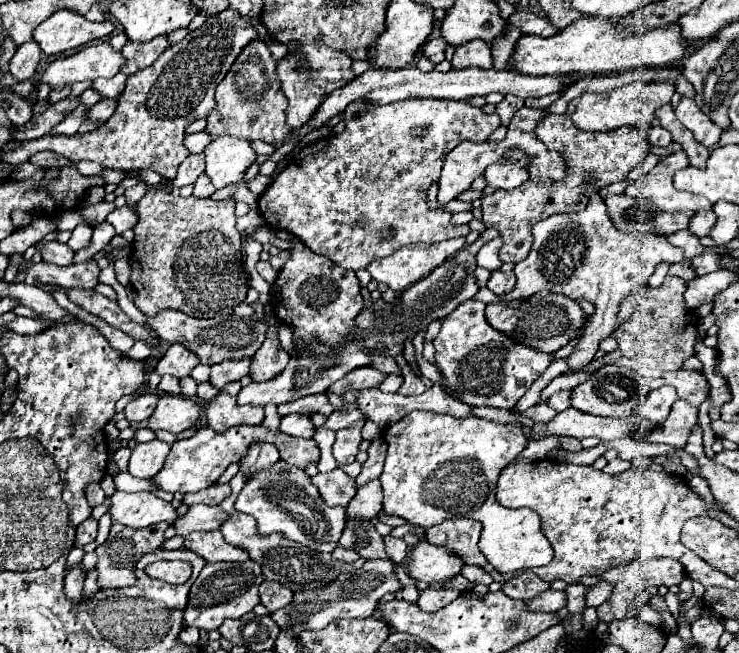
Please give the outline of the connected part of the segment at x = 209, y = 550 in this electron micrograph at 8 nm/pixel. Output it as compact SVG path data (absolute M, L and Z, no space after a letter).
M200 531L190 533L184 543L186 549L200 555L206 563L218 563L218 561L246 561L248 553L244 549L234 547L224 541L220 531Z

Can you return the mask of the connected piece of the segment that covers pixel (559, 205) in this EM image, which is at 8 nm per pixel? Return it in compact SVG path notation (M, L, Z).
M548 114L546 119L540 119L540 125L536 125L536 135L540 141L544 141L548 151L558 151L564 157L568 175L560 183L550 185L540 185L528 179L516 189L496 189L492 195L482 197L482 221L486 223L486 227L498 229L504 241L500 249L500 259L504 263L518 263L528 257L528 251L532 247L530 229L536 221L546 219L554 213L582 211L588 205L588 179L596 179L592 185L596 191L610 183L622 181L626 179L628 171L636 167L648 153L648 139L636 127L620 127L606 133L588 133L578 129L566 114Z

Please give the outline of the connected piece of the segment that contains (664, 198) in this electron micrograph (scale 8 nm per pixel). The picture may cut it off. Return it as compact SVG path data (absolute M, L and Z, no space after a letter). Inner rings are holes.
M684 151L672 153L668 157L668 163L660 161L650 173L634 181L626 189L626 193L640 195L640 199L652 199L652 203L660 207L662 211L700 211L700 209L708 211L712 209L712 203L708 203L708 199L700 195L676 191L672 183L672 175L684 167L688 167L688 157L684 155Z

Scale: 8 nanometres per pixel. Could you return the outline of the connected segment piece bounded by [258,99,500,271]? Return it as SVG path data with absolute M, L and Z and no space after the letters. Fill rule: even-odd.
M356 99L354 103L350 103L346 107L346 117L344 117L344 131L340 135L330 135L326 139L320 139L316 143L310 143L306 147L300 149L300 153L296 157L290 159L290 163L286 165L286 169L270 183L270 187L262 193L262 197L258 199L258 211L260 215L264 217L266 225L274 227L274 229L284 229L288 233L292 233L294 237L298 237L302 243L306 243L306 247L310 247L314 253L318 255L324 255L328 257L332 263L336 263L338 267L344 267L344 269L352 269L352 271L358 271L358 269L364 269L372 259L376 257L388 257L392 255L394 251L398 251L400 247L404 245L412 245L412 243L438 243L442 239L454 239L454 237L466 237L470 233L470 227L468 225L454 225L452 223L452 213L448 213L446 209L440 209L440 211L432 211L428 207L428 187L438 181L440 177L440 171L442 171L442 165L444 165L444 159L446 155L462 141L470 139L470 141L486 141L488 135L500 127L500 117L496 113L492 115L486 115L482 109L470 105L470 101L460 101L460 103L452 103L452 101L442 101L442 99L402 99L402 101L394 101L394 103L388 103L388 105L376 105L376 103L368 103L364 99ZM388 229L394 231L394 237L388 239L388 241L382 241L380 235L388 233Z

